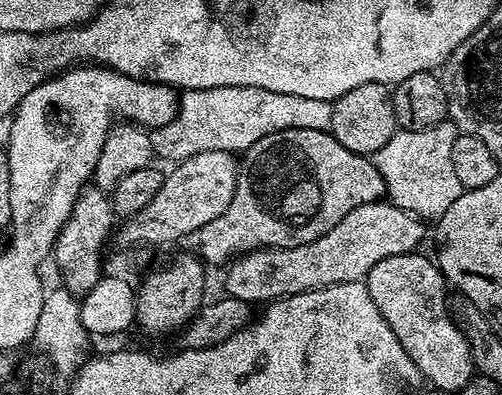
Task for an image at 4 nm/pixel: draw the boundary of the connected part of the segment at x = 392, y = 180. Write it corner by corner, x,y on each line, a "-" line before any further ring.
450,118
425,130
397,130
393,138
389,138
389,142
385,142
385,146
381,146
381,150
373,156
387,187
386,199
424,222
438,221
465,191
453,171
453,142
460,135

